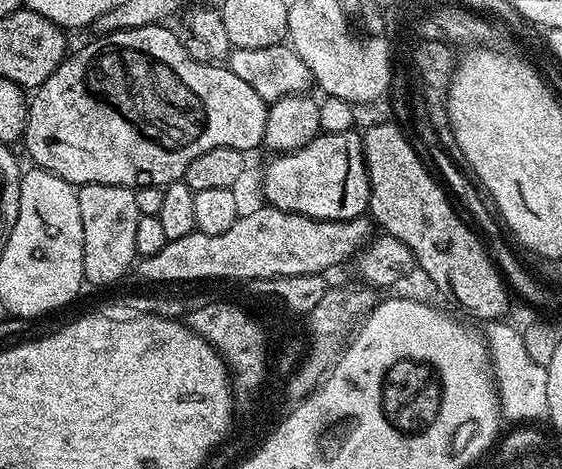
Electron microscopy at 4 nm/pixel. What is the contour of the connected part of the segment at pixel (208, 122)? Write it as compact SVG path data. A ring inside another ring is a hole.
M162 23L141 26L140 28L123 28L118 32L100 35L99 40L87 44L84 48L72 51L63 57L63 61L41 82L41 86L30 93L27 105L27 121L25 130L21 137L21 144L27 147L31 155L32 165L44 168L52 172L54 176L60 176L70 184L108 184L109 186L125 186L126 188L154 188L166 186L174 180L182 180L189 162L206 154L208 150L217 150L217 146L229 146L241 150L245 154L250 153L250 148L259 148L265 134L265 118L267 117L268 103L261 99L253 86L241 82L237 74L231 72L230 67L219 62L208 62L206 60L194 60L187 53L184 41L171 28L163 28Z

